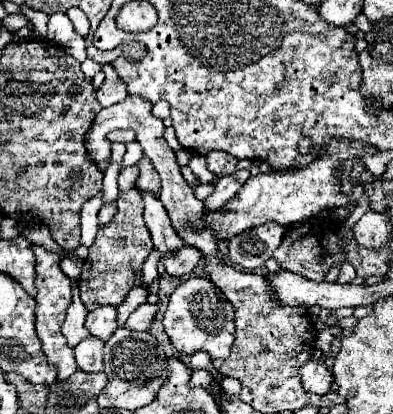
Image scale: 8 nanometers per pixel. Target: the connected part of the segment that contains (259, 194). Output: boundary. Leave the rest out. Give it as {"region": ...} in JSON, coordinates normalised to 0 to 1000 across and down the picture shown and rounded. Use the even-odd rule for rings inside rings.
{"region":[[[850,338],[824,357],[819,382],[804,382],[779,406],[758,406],[748,415],[733,415],[733,411],[682,415],[682,420],[656,420],[656,425],[631,430],[631,440],[616,449],[611,469],[601,469],[595,483],[585,483],[550,512],[519,507],[514,541],[545,560],[550,580],[585,580],[590,570],[631,551],[646,551],[646,546],[662,546],[692,531],[702,531],[718,546],[733,546],[733,541],[774,536],[779,527],[809,522],[830,502],[875,498],[891,488],[891,473],[875,473],[865,464],[870,435],[850,420],[850,406],[860,406],[865,396],[885,386],[906,386],[921,372],[952,372],[952,367],[957,357],[926,353],[926,343]]]}

